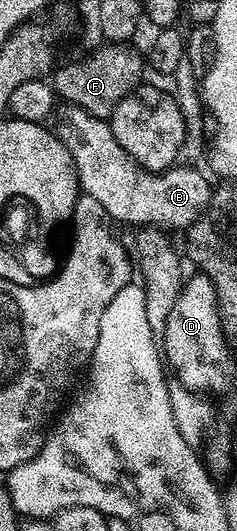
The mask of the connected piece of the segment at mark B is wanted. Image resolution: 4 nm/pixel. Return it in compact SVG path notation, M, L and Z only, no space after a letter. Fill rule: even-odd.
M60 103L53 113L53 131L73 158L82 195L97 198L112 221L186 230L206 210L213 184L197 169L172 166L160 174L139 167L125 146L117 142L110 123L81 110L81 106Z

